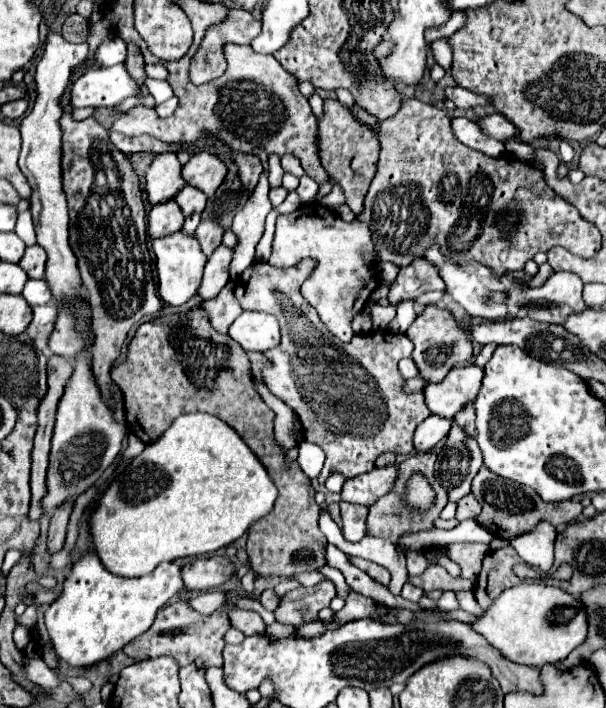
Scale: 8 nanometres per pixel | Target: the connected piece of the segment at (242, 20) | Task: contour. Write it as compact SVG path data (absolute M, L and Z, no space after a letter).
M230 8L226 18L214 26L210 26L190 62L190 82L192 84L206 84L214 78L220 78L226 70L226 58L224 58L224 46L226 44L250 44L260 34L260 22L254 20L254 16L248 10L242 8Z

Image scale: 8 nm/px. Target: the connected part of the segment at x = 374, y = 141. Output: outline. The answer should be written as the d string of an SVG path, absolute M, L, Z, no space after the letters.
M326 100L324 102L324 116L318 122L318 146L320 146L320 162L330 178L334 178L346 196L346 204L354 214L362 210L364 196L370 188L372 176L376 174L378 166L378 136L372 128L362 124L352 116L352 112L342 106L338 100Z

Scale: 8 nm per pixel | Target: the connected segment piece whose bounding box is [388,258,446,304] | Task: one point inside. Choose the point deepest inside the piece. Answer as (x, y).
(418, 278)

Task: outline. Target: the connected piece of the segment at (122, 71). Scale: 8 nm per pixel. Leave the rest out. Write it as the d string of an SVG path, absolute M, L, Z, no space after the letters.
M116 64L110 68L90 68L72 86L72 106L74 108L84 108L84 106L112 108L124 98L134 96L136 92L138 92L138 86L128 76L124 64Z

